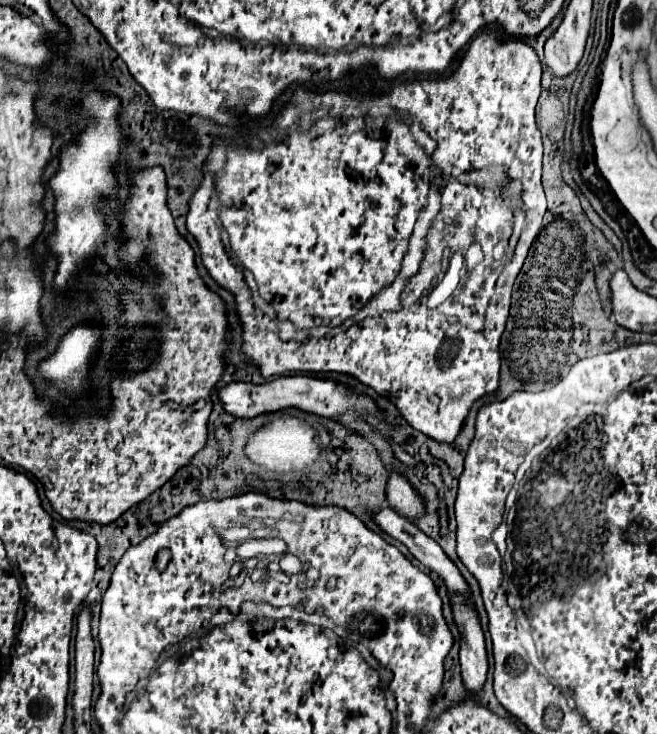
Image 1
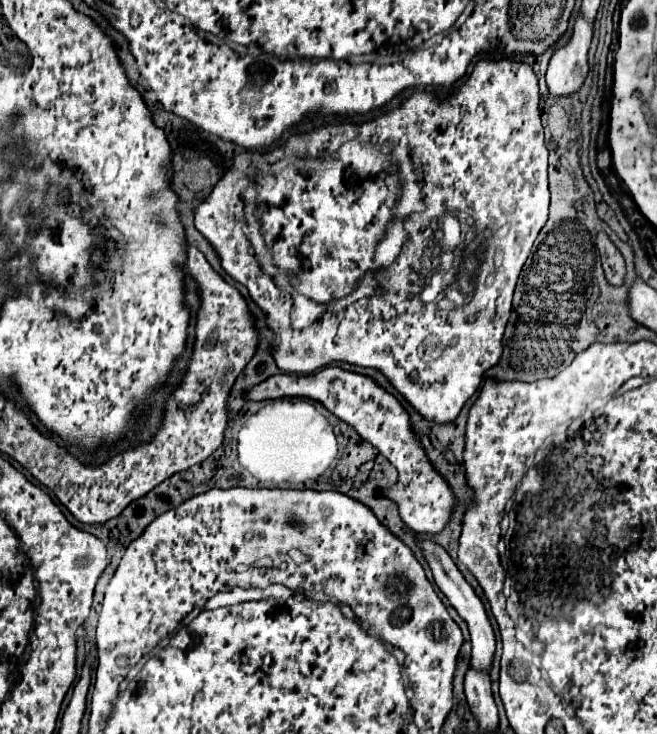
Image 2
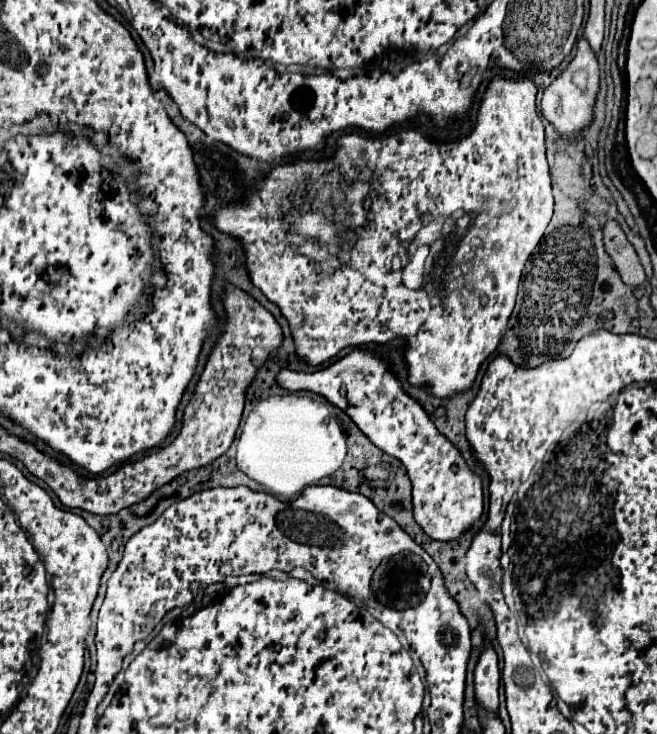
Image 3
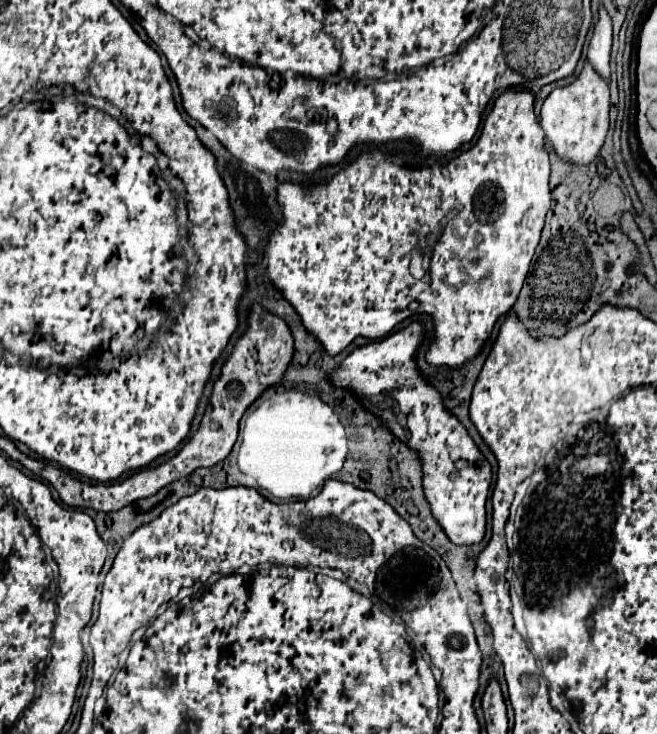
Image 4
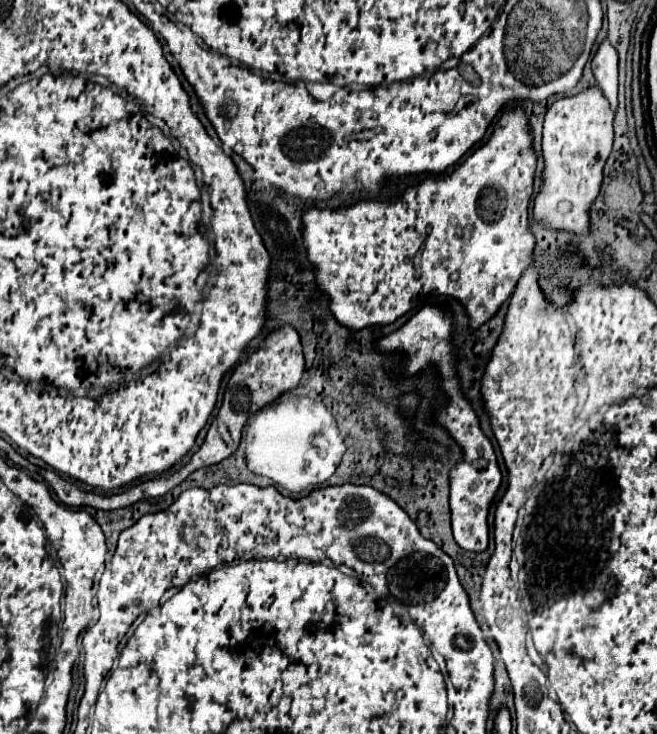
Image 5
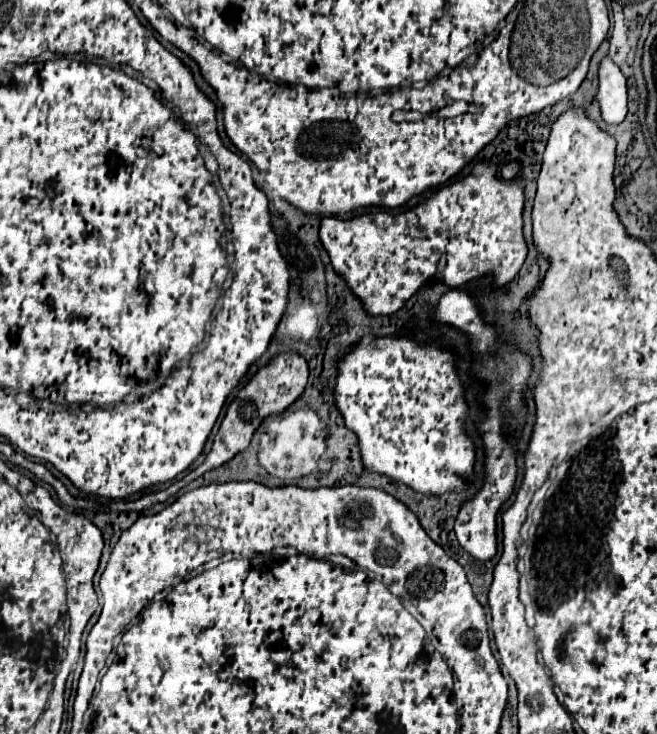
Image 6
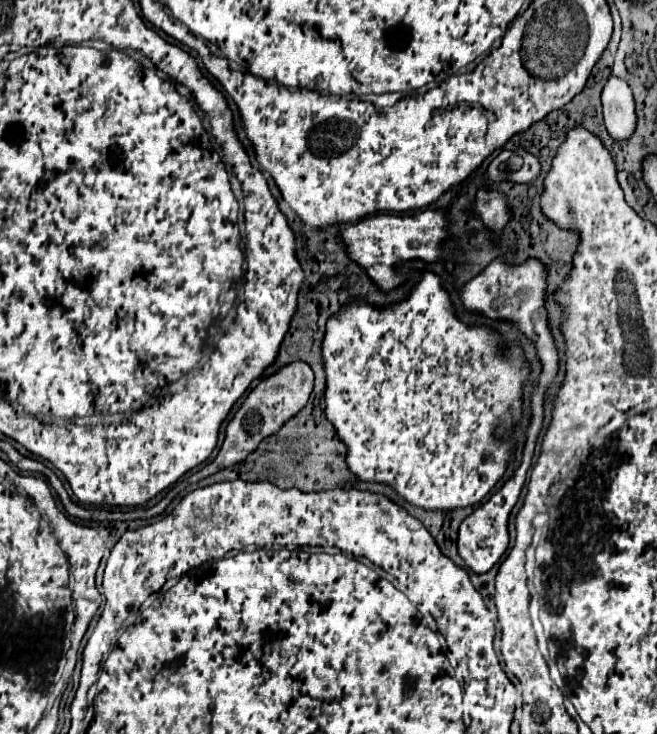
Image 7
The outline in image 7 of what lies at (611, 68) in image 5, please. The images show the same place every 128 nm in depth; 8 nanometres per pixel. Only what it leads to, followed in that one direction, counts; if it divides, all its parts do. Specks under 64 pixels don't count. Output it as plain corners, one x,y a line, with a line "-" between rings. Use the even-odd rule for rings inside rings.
610,76
602,90
602,108
604,108
604,124
608,134
616,142
628,140
636,130
636,112
634,98
628,84
616,76

